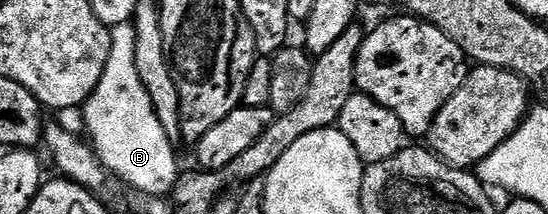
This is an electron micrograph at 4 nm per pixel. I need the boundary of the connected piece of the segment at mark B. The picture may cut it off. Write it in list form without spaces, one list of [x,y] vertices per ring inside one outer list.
[[[132,23],[111,26],[106,67],[98,87],[94,87],[88,98],[92,100],[92,109],[82,109],[82,119],[96,156],[108,172],[117,182],[124,184],[125,181],[130,188],[137,189],[137,194],[150,197],[171,194],[178,180],[176,149],[164,133],[158,115],[148,117],[148,109],[100,109],[100,105],[124,105],[124,101],[128,101],[128,105],[132,105],[132,101],[144,101],[144,105],[151,103],[135,67],[135,27]]]

